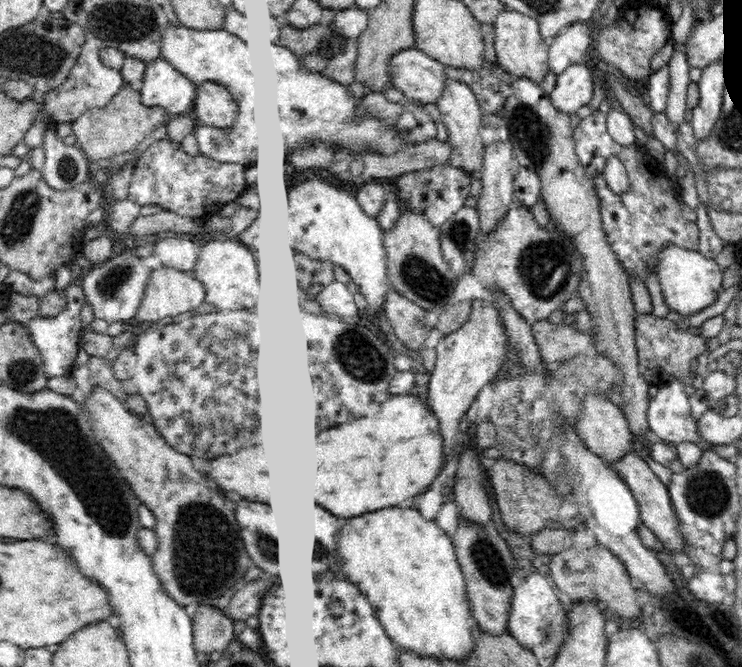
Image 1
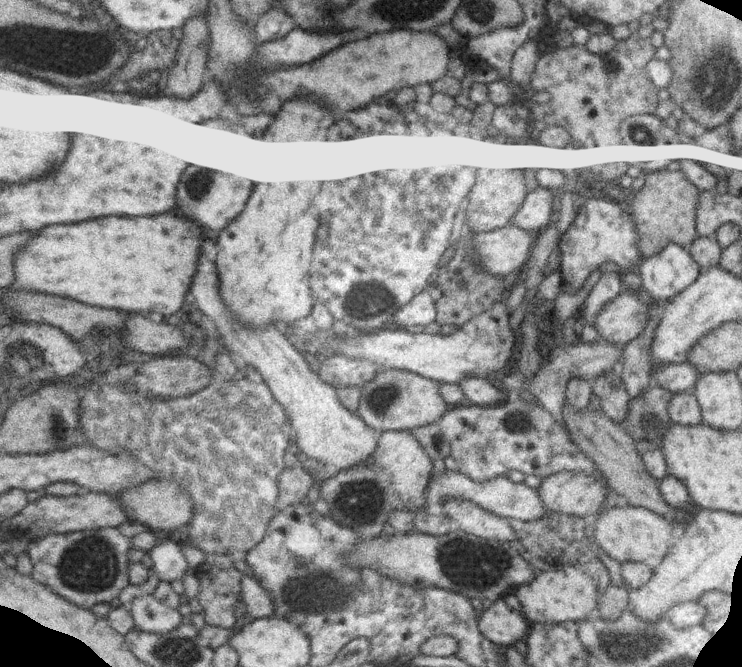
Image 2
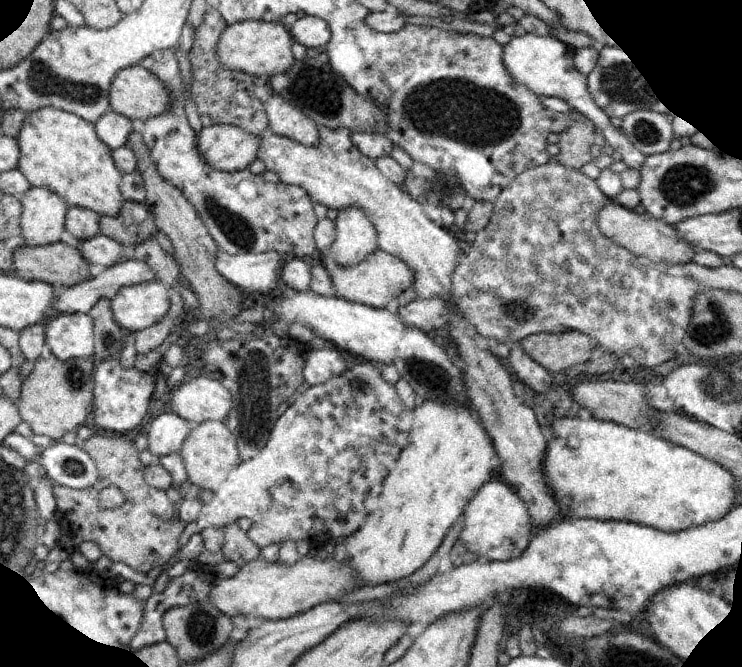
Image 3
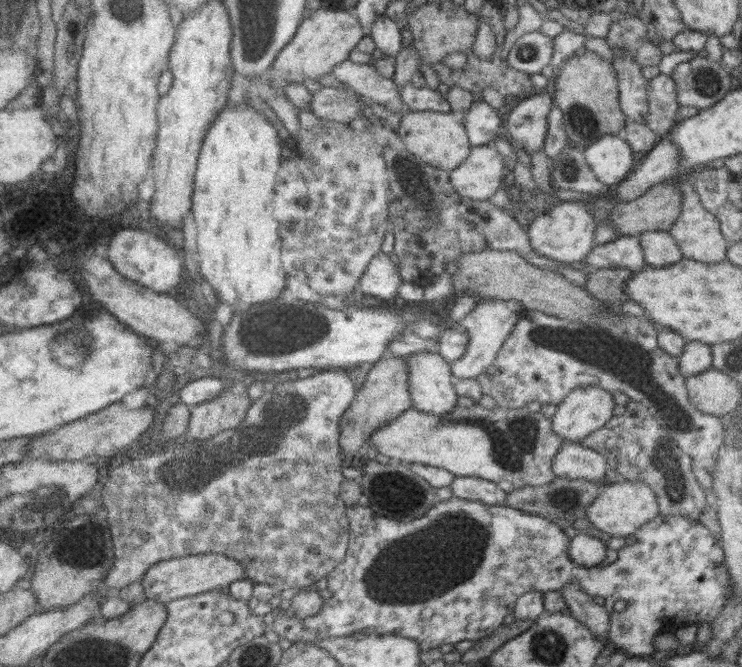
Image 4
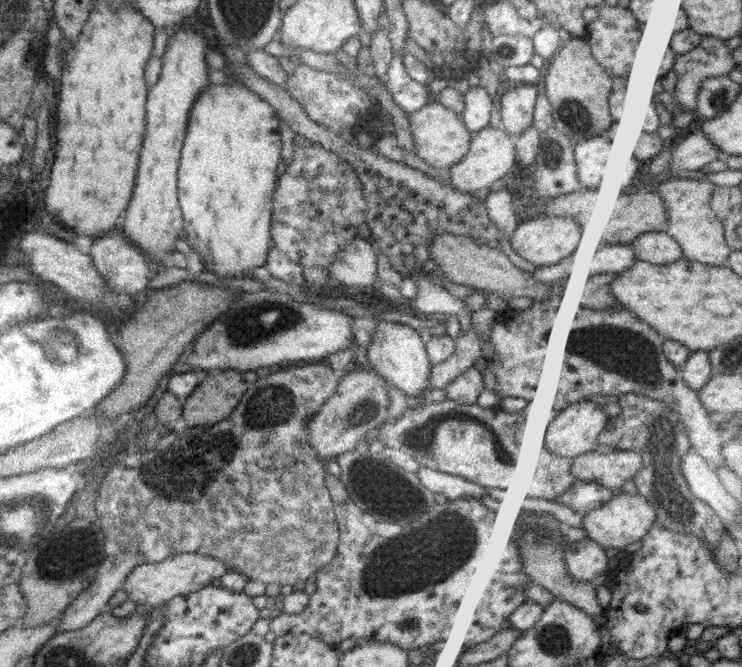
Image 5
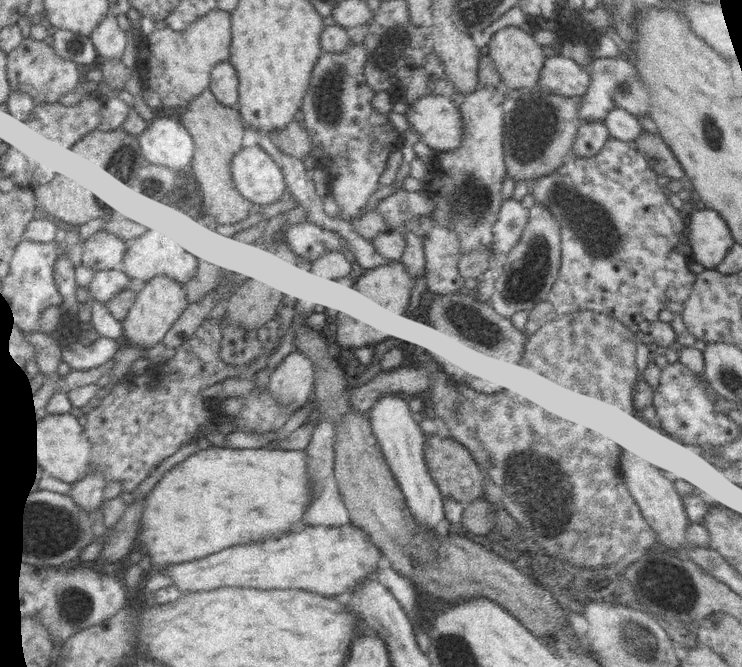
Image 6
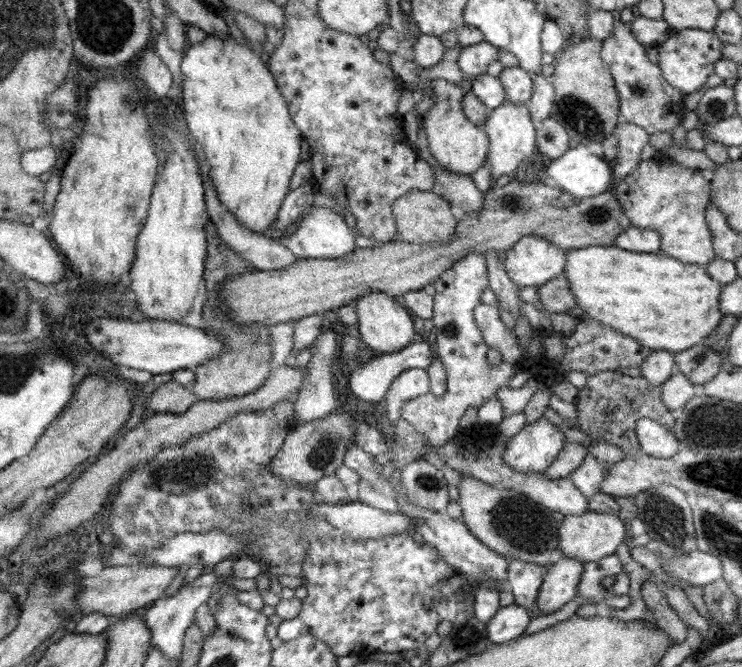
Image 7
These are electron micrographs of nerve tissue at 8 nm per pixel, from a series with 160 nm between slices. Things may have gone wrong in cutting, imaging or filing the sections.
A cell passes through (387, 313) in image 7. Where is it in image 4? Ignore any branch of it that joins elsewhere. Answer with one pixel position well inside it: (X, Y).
(430, 383)

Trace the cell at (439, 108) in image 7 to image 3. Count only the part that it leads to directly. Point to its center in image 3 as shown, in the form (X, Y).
(210, 451)

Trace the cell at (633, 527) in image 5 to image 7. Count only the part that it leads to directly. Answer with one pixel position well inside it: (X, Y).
(595, 535)

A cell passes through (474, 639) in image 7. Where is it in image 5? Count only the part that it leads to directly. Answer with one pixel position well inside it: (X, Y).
(497, 645)

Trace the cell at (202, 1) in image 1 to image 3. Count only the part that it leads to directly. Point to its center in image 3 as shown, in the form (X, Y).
(61, 264)

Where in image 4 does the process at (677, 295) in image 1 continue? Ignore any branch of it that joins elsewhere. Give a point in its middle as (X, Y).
(386, 661)

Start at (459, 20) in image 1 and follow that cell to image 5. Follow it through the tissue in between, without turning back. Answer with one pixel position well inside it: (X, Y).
(736, 395)

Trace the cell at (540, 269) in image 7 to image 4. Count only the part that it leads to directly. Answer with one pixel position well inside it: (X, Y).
(564, 233)

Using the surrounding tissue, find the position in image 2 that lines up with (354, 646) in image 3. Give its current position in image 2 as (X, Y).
(321, 8)

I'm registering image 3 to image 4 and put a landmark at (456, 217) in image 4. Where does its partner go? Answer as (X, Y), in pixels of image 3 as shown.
(234, 379)

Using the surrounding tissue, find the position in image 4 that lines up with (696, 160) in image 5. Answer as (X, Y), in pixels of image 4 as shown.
(687, 156)

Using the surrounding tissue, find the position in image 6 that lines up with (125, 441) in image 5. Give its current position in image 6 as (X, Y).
(525, 556)

